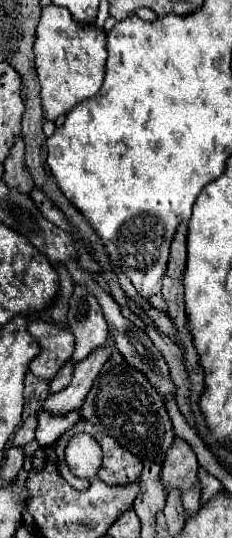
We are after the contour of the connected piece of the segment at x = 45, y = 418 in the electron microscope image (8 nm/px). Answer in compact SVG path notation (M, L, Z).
M39 411L37 415L39 415L39 427L37 427L35 439L41 447L47 447L47 445L55 443L67 429L71 429L81 419L77 411L69 411L65 417L43 415L43 411Z

